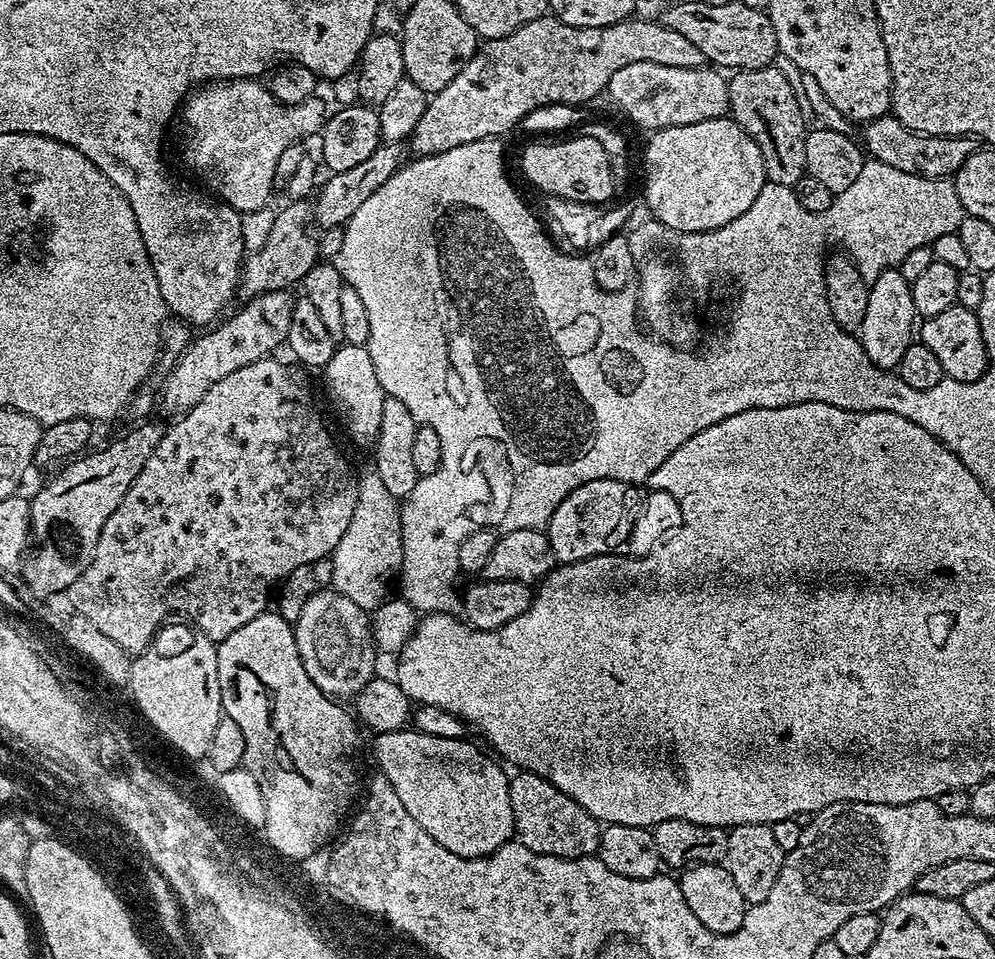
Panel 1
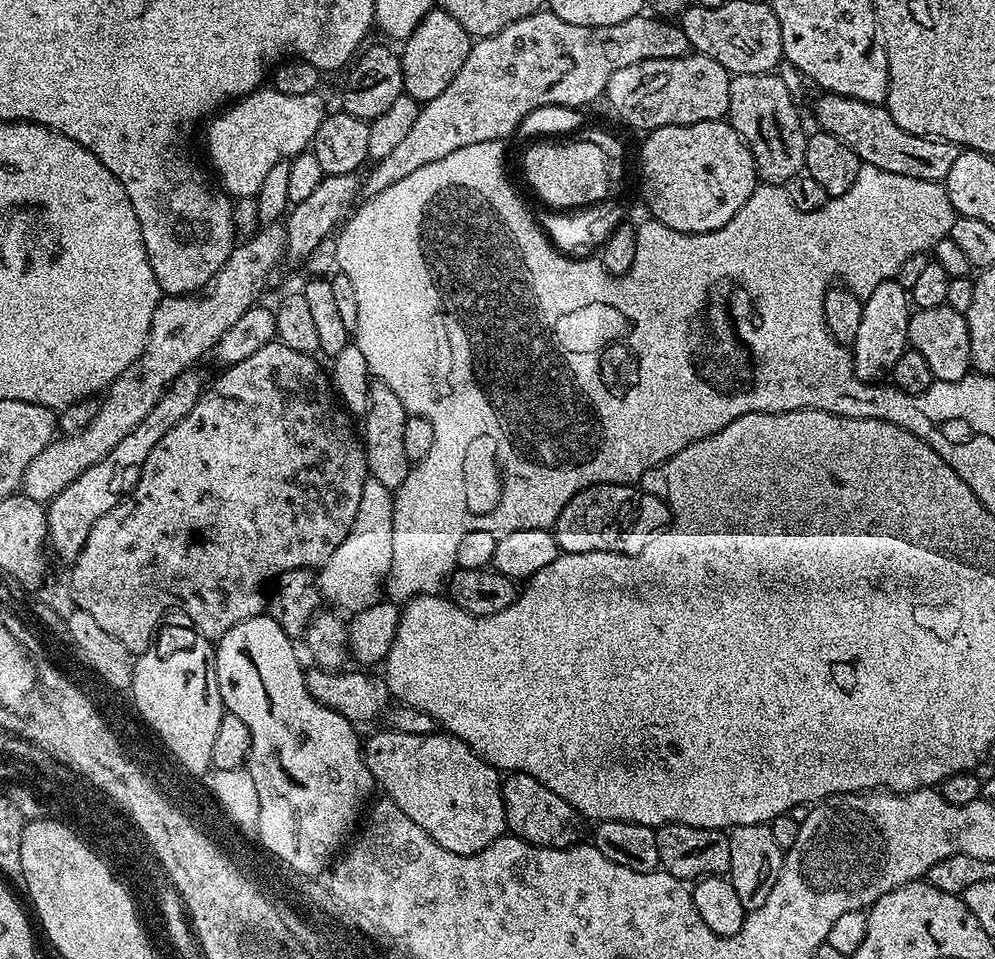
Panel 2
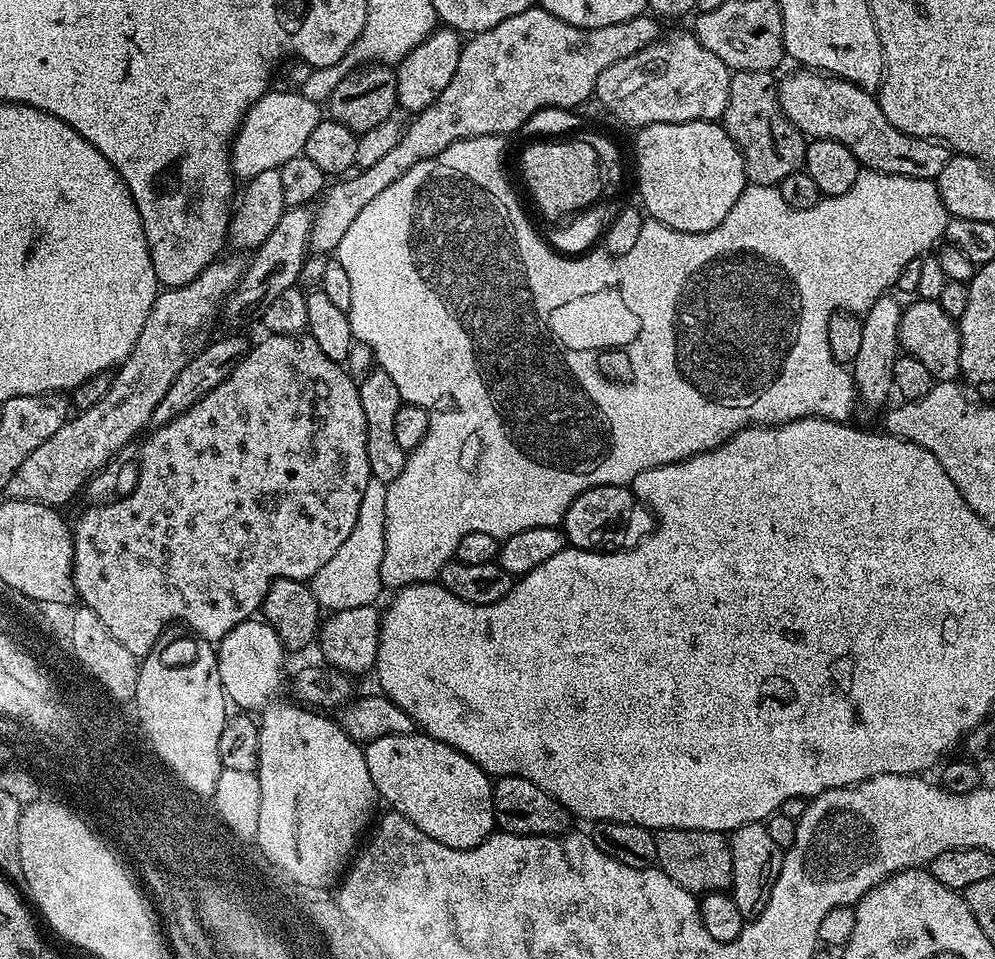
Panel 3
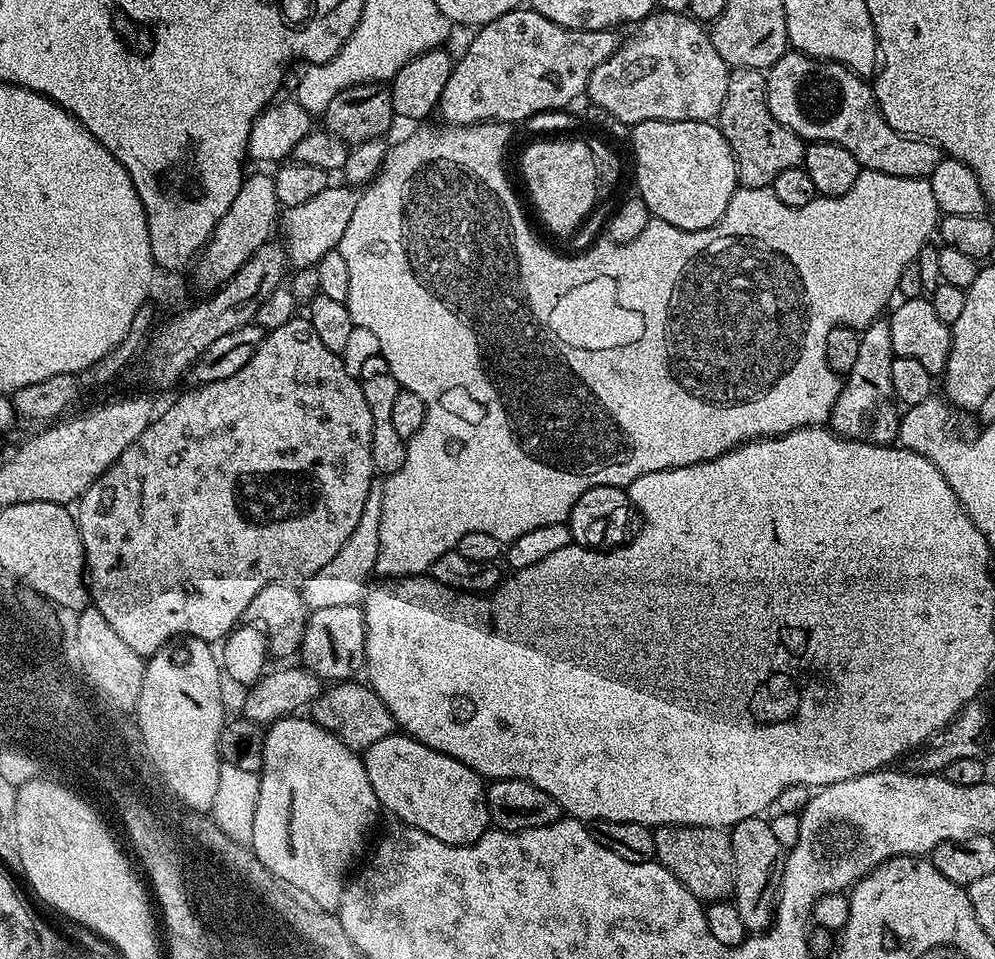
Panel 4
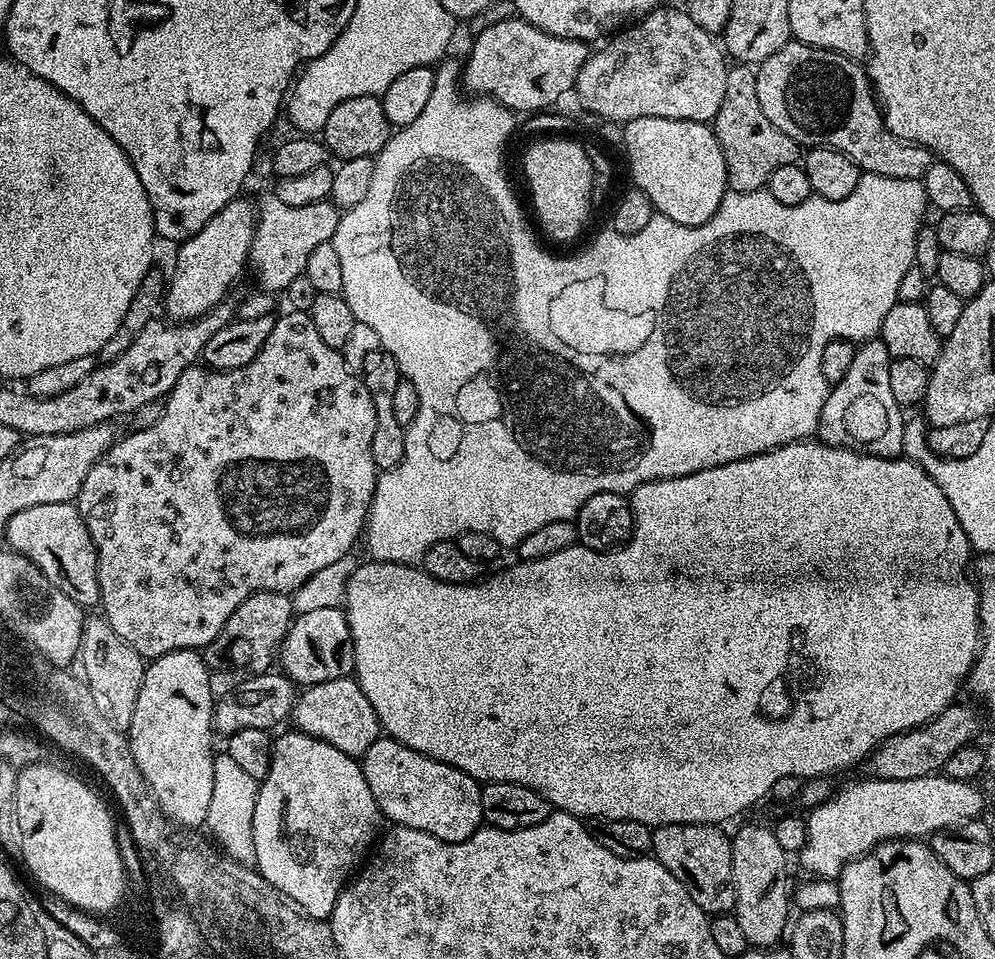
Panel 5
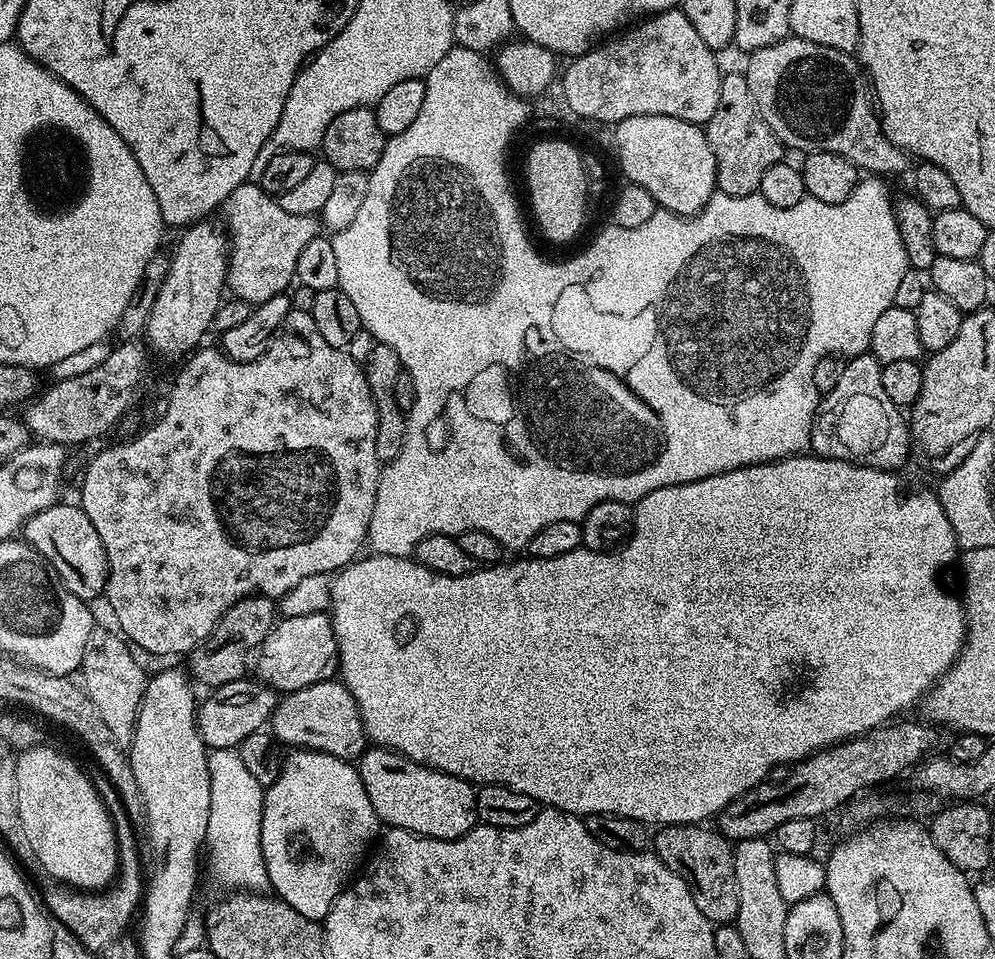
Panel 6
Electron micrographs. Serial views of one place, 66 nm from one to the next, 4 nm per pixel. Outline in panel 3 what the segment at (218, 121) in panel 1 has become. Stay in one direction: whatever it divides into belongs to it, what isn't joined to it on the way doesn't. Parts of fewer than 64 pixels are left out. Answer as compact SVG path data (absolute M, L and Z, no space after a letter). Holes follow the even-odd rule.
M269 90L267 94L244 115L240 128L232 137L230 151L232 154L232 170L241 181L247 182L253 176L262 174L262 170L281 168L290 158L301 155L306 146L306 138L310 138L314 126L322 118L322 108L317 101L306 98L303 91L276 92Z

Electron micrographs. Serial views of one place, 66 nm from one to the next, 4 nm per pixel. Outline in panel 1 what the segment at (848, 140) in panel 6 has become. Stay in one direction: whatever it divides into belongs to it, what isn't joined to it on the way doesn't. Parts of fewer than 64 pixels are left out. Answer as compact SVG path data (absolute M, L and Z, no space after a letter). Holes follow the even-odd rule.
M891 114L867 121L863 128L862 144L869 157L878 162L886 162L886 166L894 166L894 170L906 170L906 174L918 174L931 180L955 177L957 170L974 151L973 141L969 137L929 136L911 132Z

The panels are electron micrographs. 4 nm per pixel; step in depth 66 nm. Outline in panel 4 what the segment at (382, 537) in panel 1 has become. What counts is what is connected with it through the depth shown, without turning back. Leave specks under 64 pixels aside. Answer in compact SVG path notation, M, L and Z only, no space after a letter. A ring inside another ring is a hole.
M373 482L370 494L366 494L366 506L362 506L362 515L358 517L358 526L354 526L350 538L346 538L346 546L318 570L308 580L303 581L302 593L309 609L315 610L322 606L350 606L363 601L369 587L370 579L376 570L378 558L378 530L382 527L382 494L384 485Z

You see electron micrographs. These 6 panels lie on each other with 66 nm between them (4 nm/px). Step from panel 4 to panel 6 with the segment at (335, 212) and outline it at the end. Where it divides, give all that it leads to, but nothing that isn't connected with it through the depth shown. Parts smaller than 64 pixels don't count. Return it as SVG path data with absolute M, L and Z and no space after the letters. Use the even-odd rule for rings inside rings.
M256 182L238 186L238 190L226 198L223 212L228 223L226 232L230 237L227 291L235 299L245 300L253 306L266 302L266 298L287 293L290 288L288 283L296 280L298 257L321 231L321 221L316 216L286 214L279 199L269 196Z

